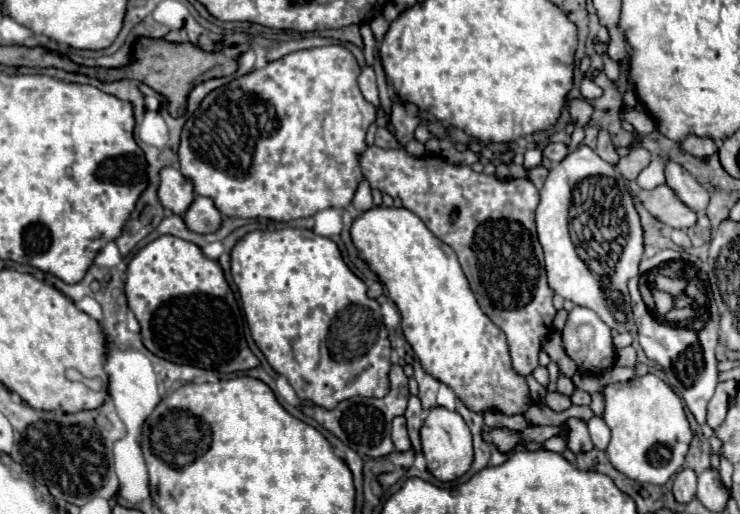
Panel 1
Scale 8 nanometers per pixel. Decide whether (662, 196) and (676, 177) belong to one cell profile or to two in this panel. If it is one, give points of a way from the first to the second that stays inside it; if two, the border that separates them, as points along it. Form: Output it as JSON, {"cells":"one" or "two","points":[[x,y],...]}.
{"cells":"two","points":[[665,183],[674,191],[674,194],[677,196],[677,199],[681,200],[681,203],[686,204],[686,206],[700,214]]}

